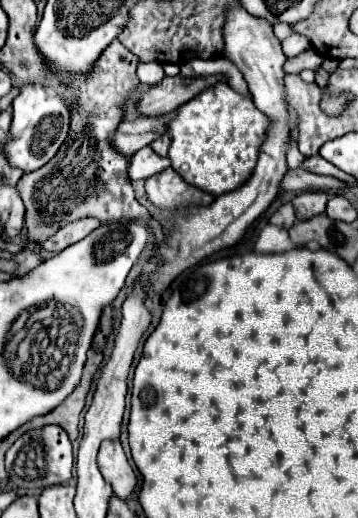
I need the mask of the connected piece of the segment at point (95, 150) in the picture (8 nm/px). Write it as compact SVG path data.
M115 39L95 61L91 75L75 79L71 87L67 87L69 99L73 99L77 105L71 107L71 129L65 143L51 159L51 163L33 173L25 173L17 183L17 191L27 209L25 227L29 243L43 243L63 225L83 217L95 217L101 223L139 219L151 229L155 245L165 241L161 223L153 219L153 215L133 195L127 173L129 159L111 147L111 135L123 121L123 107L131 93L141 85L135 73L137 65L139 57Z

